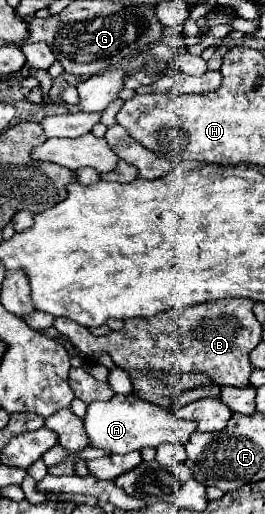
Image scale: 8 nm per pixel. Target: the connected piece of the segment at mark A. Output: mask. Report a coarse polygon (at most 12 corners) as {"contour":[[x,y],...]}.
{"contour":[[131,395],[93,401],[91,447],[131,453],[189,441],[195,421]]}

